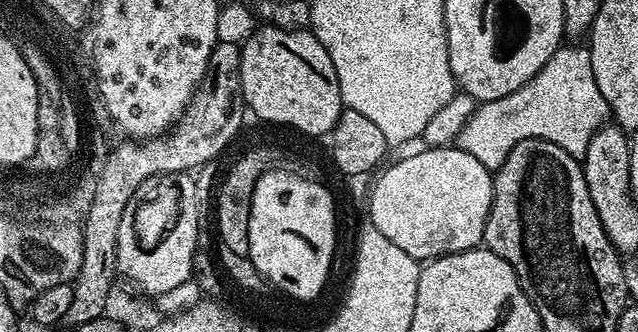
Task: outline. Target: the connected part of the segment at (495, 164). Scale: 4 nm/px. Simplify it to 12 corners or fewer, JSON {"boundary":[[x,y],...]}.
{"boundary":[[589,46],[478,103],[456,143],[493,173],[525,139],[582,157],[607,119]]}

